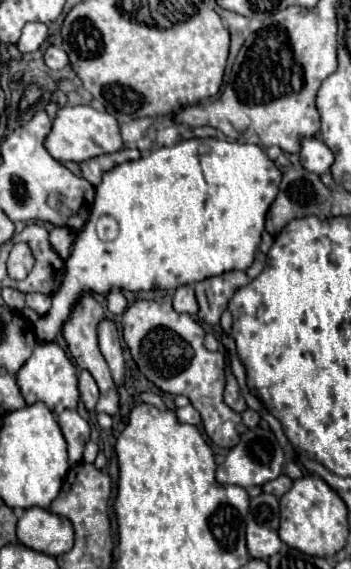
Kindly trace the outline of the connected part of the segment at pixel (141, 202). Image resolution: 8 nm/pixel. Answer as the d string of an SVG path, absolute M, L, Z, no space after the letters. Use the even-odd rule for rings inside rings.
M218 139L180 141L174 147L154 149L146 157L126 161L106 171L100 185L96 187L94 205L86 227L76 235L74 251L66 259L64 281L60 291L52 297L50 315L46 313L34 323L38 341L54 341L54 337L70 317L74 303L80 301L82 293L104 294L114 287L126 291L174 291L194 281L198 283L232 269L250 267L260 245L266 211L274 201L274 195L278 195L280 177L282 173L272 165L262 147ZM100 215L112 215L118 221L120 233L114 241L106 243L99 239L96 223Z

